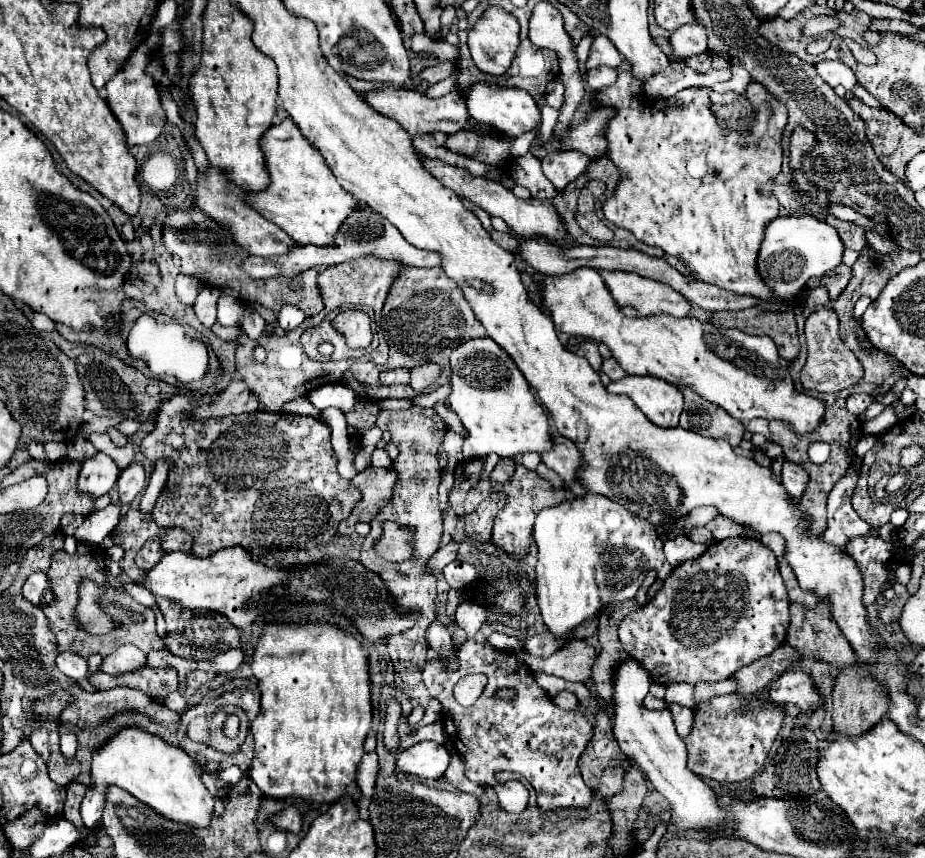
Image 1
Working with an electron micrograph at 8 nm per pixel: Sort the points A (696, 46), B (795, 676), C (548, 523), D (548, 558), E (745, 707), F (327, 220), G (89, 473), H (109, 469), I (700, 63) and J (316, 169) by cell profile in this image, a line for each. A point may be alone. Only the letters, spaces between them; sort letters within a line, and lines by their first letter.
A
B
C D
E
F J
G H
I

